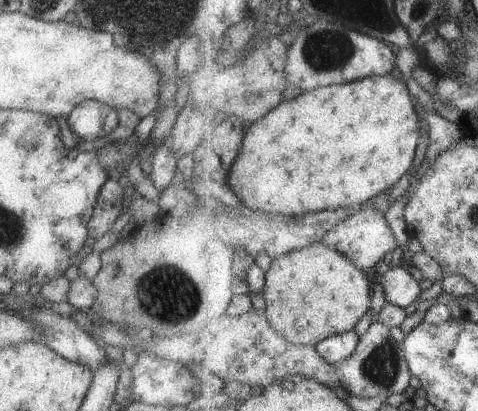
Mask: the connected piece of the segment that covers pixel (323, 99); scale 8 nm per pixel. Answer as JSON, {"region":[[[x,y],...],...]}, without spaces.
{"region":[[[388,74],[385,76],[367,77],[366,79],[345,84],[320,86],[319,88],[303,92],[291,100],[282,102],[282,105],[273,109],[269,115],[259,119],[257,122],[253,122],[253,126],[246,136],[241,154],[230,170],[228,184],[223,195],[228,198],[231,195],[236,195],[252,209],[258,207],[258,209],[268,211],[268,213],[282,213],[282,215],[290,215],[290,217],[308,215],[324,210],[362,206],[368,200],[394,187],[415,164],[418,148],[421,144],[420,129],[422,129],[424,121],[422,121],[423,117],[418,104],[412,101],[412,98],[406,82],[402,83],[394,75]]]}

